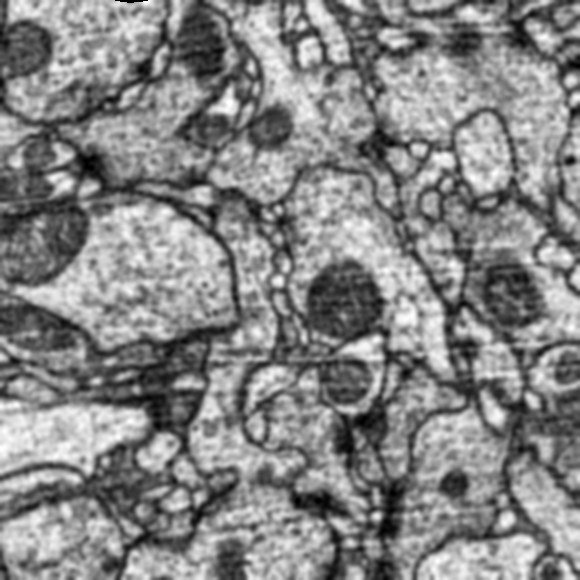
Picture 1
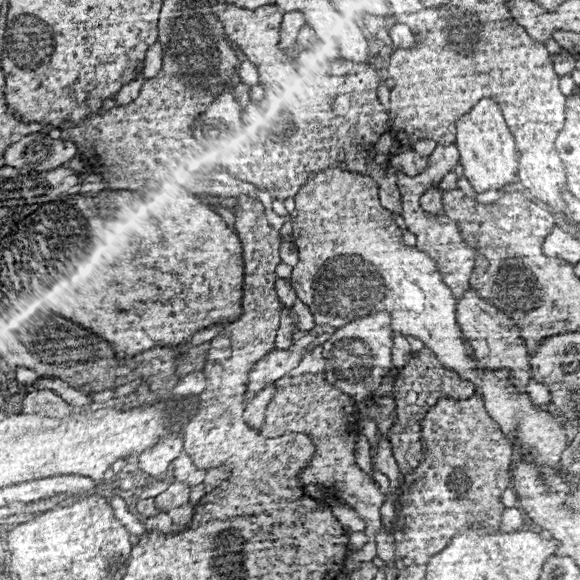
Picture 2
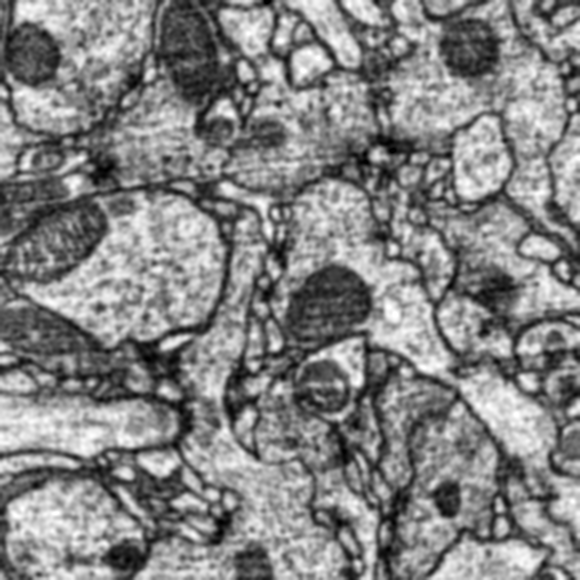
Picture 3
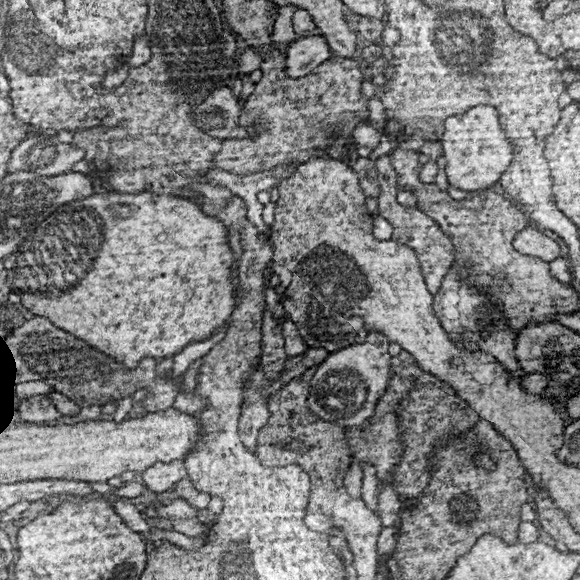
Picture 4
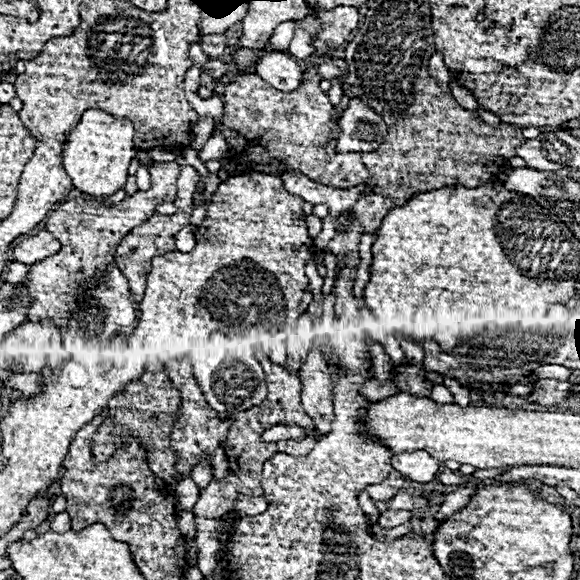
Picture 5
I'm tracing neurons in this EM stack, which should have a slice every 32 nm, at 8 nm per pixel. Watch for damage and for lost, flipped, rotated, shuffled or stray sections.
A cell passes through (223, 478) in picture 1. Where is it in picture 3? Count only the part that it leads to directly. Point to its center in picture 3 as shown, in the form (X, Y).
(231, 501)

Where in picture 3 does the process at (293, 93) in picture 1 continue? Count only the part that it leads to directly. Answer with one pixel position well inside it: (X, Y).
(297, 134)

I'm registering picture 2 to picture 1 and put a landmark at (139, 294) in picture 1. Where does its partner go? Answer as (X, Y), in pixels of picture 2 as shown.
(155, 295)

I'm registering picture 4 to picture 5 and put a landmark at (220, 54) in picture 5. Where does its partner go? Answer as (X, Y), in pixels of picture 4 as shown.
(366, 39)

